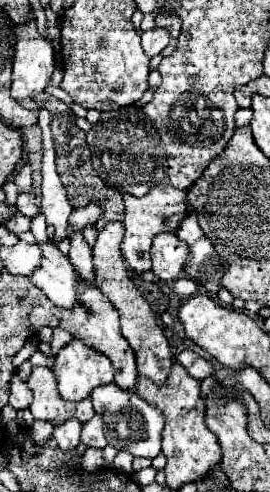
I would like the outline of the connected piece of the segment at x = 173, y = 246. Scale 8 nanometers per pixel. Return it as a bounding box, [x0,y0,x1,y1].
[152,233,188,279]

